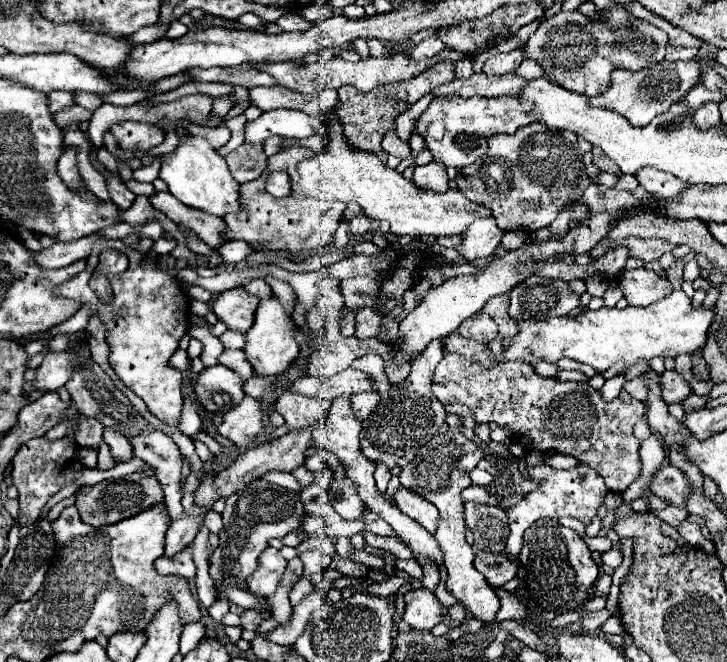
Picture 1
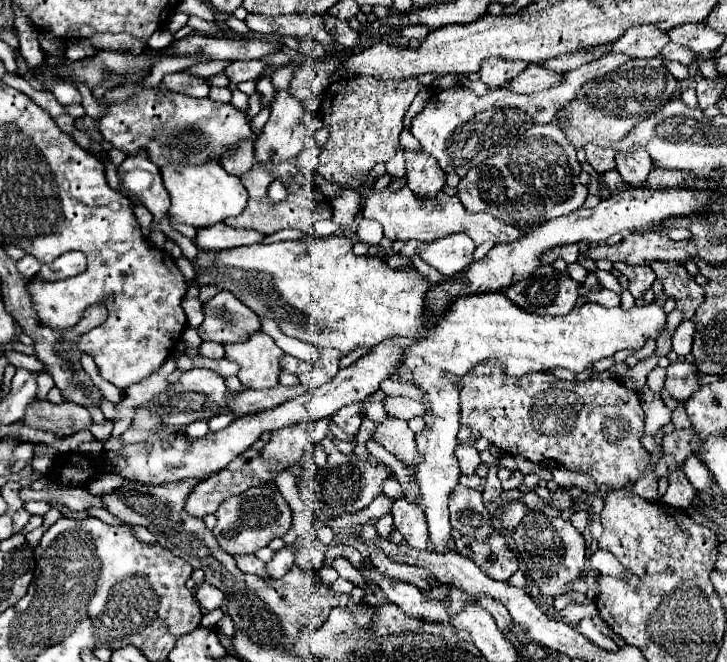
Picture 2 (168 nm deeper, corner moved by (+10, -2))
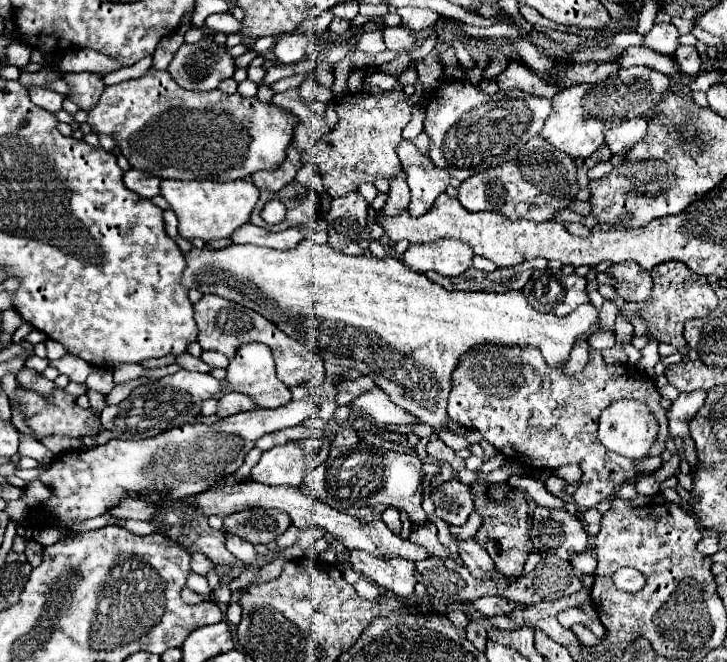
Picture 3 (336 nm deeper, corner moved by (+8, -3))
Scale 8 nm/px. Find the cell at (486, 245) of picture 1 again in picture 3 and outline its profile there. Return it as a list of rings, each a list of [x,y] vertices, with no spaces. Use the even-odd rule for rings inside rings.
[[[442,239],[434,245],[410,245],[402,261],[418,273],[436,271],[446,277],[458,277],[472,265],[472,257],[474,253],[468,243],[460,239]]]

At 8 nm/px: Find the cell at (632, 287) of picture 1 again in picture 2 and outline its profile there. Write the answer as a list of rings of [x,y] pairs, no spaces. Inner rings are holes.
[[[624,264],[624,272],[628,278],[628,290],[632,292],[632,296],[638,300],[642,298],[642,294],[652,286],[652,282],[656,280],[656,274],[652,272],[650,266],[638,266],[638,268],[630,268],[628,264]]]

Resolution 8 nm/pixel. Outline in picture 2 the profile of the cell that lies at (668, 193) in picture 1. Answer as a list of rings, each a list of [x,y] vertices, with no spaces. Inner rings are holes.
[[[636,146],[630,152],[616,154],[616,170],[622,174],[626,184],[640,188],[652,170],[652,158],[642,146]]]

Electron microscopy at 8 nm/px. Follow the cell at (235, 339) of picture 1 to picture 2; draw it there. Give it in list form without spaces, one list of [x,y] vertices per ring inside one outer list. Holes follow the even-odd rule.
[[[202,342],[202,346],[198,348],[198,352],[206,358],[224,358],[224,346],[218,342]]]

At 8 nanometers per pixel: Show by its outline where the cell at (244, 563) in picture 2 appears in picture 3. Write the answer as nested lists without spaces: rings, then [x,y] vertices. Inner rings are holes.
[[[226,533],[226,547],[230,549],[230,553],[232,553],[236,559],[240,559],[240,561],[246,563],[246,565],[256,563],[256,559],[258,559],[258,553],[256,553],[254,545],[242,541],[240,537],[234,537],[234,535],[228,535],[228,533]]]

